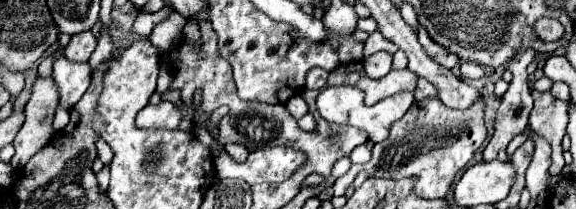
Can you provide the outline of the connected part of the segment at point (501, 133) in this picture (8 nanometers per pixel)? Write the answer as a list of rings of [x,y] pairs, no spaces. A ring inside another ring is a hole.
[[[518,49],[516,55],[508,61],[506,69],[512,73],[512,81],[510,81],[510,89],[504,93],[502,97],[502,105],[498,109],[498,115],[496,115],[496,131],[490,139],[490,143],[486,145],[484,149],[484,161],[508,161],[506,157],[506,147],[510,143],[512,137],[516,137],[518,133],[522,133],[528,125],[528,117],[530,117],[530,111],[532,111],[532,95],[530,95],[530,87],[528,87],[528,73],[526,73],[526,67],[534,61],[536,57],[536,51],[534,49]]]

